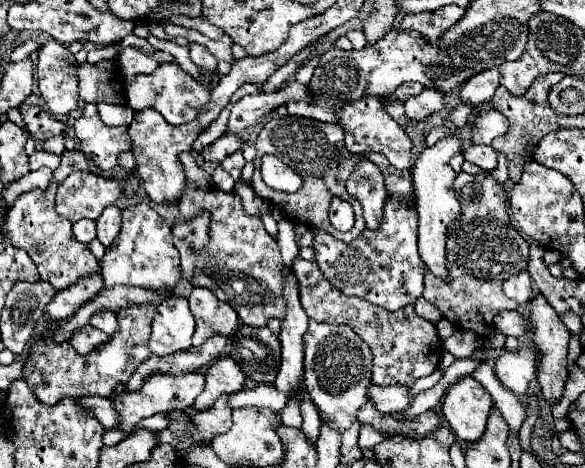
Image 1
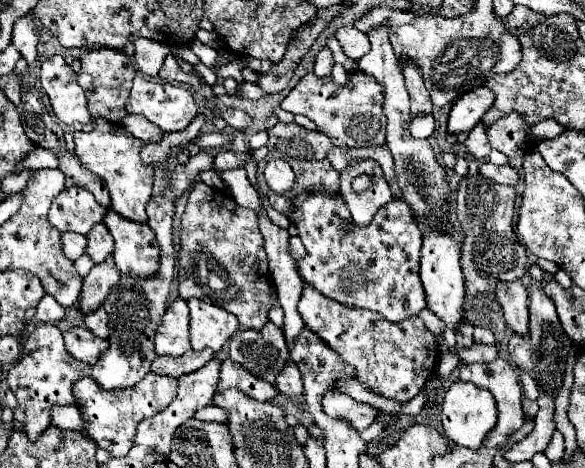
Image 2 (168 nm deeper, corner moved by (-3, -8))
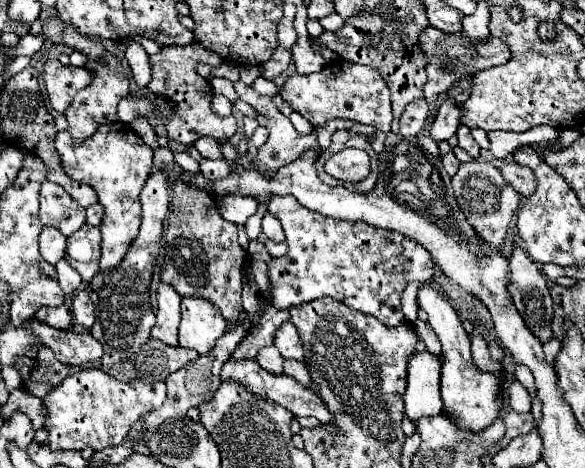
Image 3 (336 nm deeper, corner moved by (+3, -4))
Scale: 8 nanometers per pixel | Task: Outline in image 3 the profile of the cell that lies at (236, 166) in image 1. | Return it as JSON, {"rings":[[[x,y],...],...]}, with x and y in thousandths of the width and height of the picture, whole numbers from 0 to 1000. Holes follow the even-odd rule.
{"rings":[[[320,94],[320,98],[279,98],[268,115],[255,120],[258,132],[258,175],[255,192],[296,222],[296,244],[285,252],[282,274],[292,299],[303,299],[309,308],[330,308],[347,338],[371,342],[378,338],[374,303],[371,299],[391,299],[405,282],[405,261],[398,248],[371,248],[361,235],[364,214],[364,188],[354,167],[337,158],[340,137],[361,137],[374,141],[378,124],[368,124],[368,115],[354,115],[354,107],[340,107],[340,98]],[[354,286],[354,291],[344,291]],[[344,291],[344,295],[340,295]],[[364,291],[364,295],[361,295]]]}

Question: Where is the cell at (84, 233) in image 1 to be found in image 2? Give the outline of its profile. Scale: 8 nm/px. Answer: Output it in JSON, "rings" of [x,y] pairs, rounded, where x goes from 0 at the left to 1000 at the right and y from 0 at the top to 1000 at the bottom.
{"rings":[[[111,496],[104,504],[104,521],[108,521],[111,547],[118,556],[132,556],[145,538],[145,530],[149,530],[149,509],[138,504],[138,500],[128,500],[128,496]]]}

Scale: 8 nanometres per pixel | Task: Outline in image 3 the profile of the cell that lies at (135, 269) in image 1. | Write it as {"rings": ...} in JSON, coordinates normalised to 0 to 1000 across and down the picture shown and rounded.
{"rings":[[[159,436],[159,440],[149,444],[149,479],[173,483],[173,466],[176,466],[176,440]]]}

